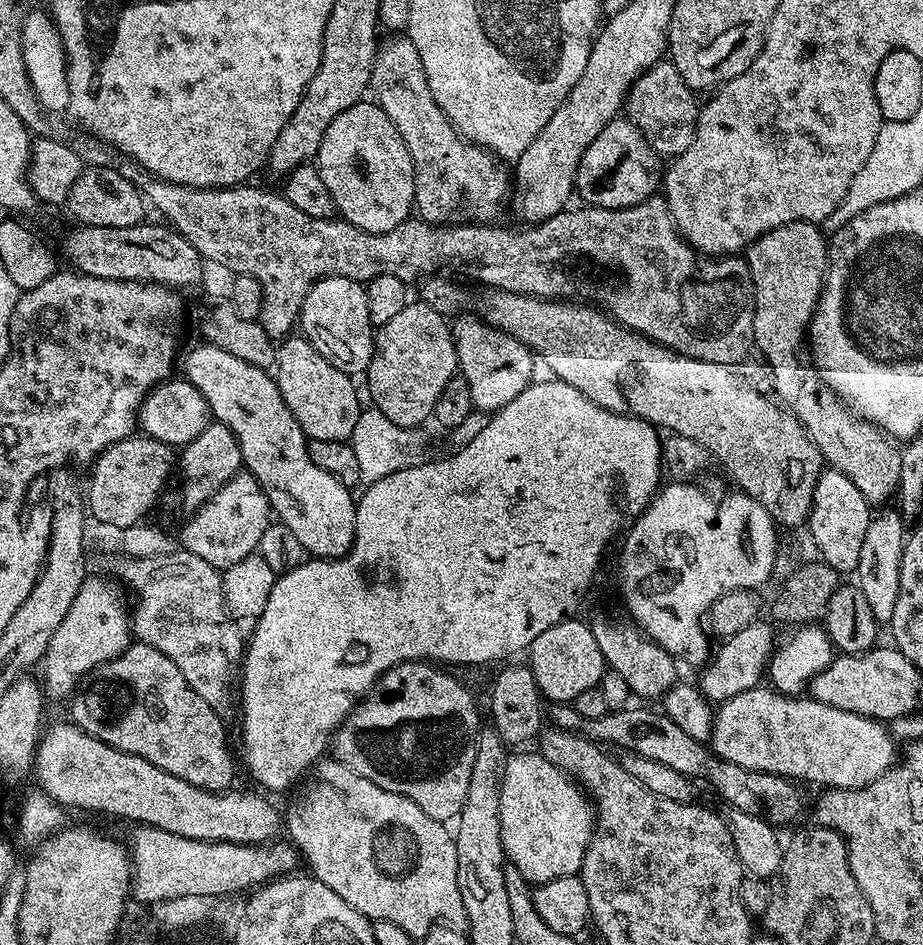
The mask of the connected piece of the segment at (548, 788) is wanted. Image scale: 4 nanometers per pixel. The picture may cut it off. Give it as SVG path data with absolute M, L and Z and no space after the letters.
M520 750L517 756L509 755L504 761L504 777L500 780L500 833L502 834L502 846L504 847L504 855L507 861L514 866L518 866L518 870L524 875L524 879L529 885L539 886L550 882L554 878L566 878L567 876L577 875L582 866L582 862L586 858L586 850L588 843L592 840L592 829L594 827L594 808L590 803L589 797L585 795L579 784L570 776L565 776L564 771L558 766L554 766L550 762L546 762L546 758L542 758L539 751L536 750Z

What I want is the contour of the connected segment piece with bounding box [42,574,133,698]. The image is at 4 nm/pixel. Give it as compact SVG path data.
M96 574L89 575L78 590L78 598L66 610L62 626L54 630L54 638L42 661L44 676L42 687L49 697L71 697L81 680L98 666L118 658L127 650L133 639L130 604L124 601L125 593L119 583L111 584Z

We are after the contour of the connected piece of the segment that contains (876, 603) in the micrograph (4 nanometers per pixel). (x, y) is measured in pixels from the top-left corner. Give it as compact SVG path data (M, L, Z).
M881 507L873 515L870 526L866 530L866 542L862 542L862 555L858 558L858 566L854 573L862 595L866 597L866 602L878 622L891 621L894 606L898 606L898 582L906 539L904 520L890 507Z

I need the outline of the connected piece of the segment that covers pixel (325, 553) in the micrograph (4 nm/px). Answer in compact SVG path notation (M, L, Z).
M200 342L185 358L183 375L198 389L202 398L206 398L211 419L217 424L225 424L233 432L240 444L243 467L261 484L275 519L294 530L305 553L337 560L349 552L356 533L356 500L350 489L334 478L334 474L326 474L322 466L314 466L314 458L310 458L308 449L309 438L283 400L277 381L271 375L268 377L265 369L250 366L250 362L242 362L242 358L234 358L234 354L226 354L226 350L207 342Z

